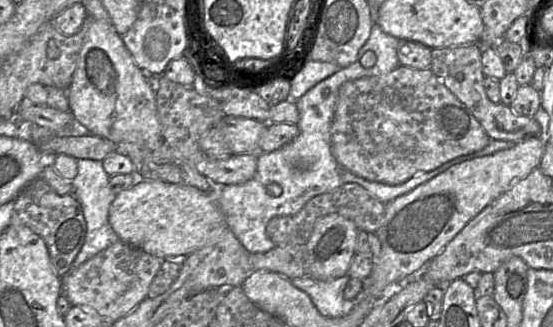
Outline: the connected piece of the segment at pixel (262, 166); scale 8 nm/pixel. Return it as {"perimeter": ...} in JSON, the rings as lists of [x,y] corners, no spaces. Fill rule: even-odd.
{"perimeter":[[[374,24],[368,40],[352,64],[320,81],[295,102],[300,114],[298,135],[278,150],[258,153],[256,173],[247,182],[218,187],[216,202],[225,225],[247,251],[265,253],[275,246],[266,234],[267,224],[272,218],[294,215],[315,196],[330,192],[343,184],[341,167],[332,153],[330,136],[339,89],[347,81],[382,76],[395,70],[400,65],[398,43],[398,38],[385,33],[379,25]],[[367,51],[376,55],[376,63],[371,68],[363,68],[360,64],[360,59]],[[271,183],[277,183],[283,188],[280,196],[273,197],[268,193],[267,187]]]}

